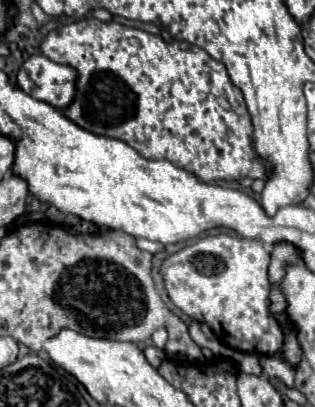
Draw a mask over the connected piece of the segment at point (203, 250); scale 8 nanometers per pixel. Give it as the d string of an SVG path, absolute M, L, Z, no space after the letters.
M214 234L214 236L204 236L198 242L168 256L162 262L160 272L164 276L164 288L168 292L168 298L174 302L174 306L178 306L192 320L208 324L216 334L216 338L230 342L232 348L242 352L272 354L278 352L282 346L282 330L268 312L268 292L270 292L270 282L266 278L268 262L270 262L270 252L264 244L250 238Z

